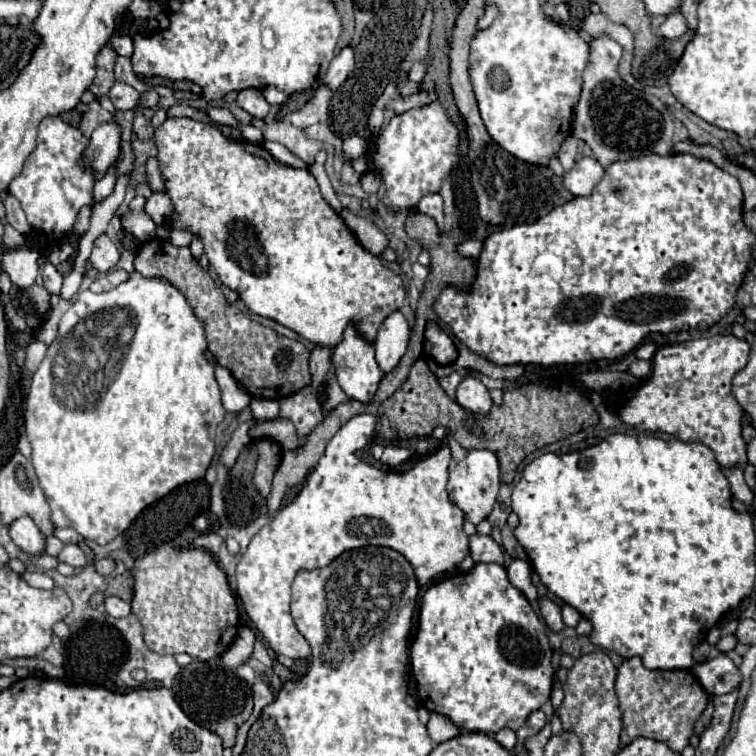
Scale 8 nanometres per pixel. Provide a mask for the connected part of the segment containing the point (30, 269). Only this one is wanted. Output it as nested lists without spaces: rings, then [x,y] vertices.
[[[21,248],[21,250],[11,250],[3,256],[1,262],[1,270],[7,272],[9,280],[17,286],[17,288],[31,288],[35,284],[37,272],[39,272],[39,252],[31,250],[31,248]]]

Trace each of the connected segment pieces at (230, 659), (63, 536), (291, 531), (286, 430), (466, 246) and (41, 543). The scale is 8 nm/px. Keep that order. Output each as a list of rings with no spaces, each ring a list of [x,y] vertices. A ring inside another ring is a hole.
[[[241,626],[241,634],[237,634],[237,642],[233,642],[233,646],[229,646],[229,650],[221,656],[223,664],[229,668],[239,668],[251,658],[253,644],[255,644],[255,632],[247,626]]]
[[[57,528],[55,536],[63,542],[63,544],[79,544],[83,542],[83,536],[77,534],[73,528]]]
[[[359,414],[351,418],[347,424],[339,428],[339,432],[331,438],[321,456],[317,468],[309,474],[303,490],[297,498],[281,508],[271,524],[263,528],[249,544],[241,562],[237,564],[239,572],[239,598],[251,622],[269,642],[269,646],[287,658],[305,660],[311,656],[311,648],[305,638],[299,634],[293,618],[289,614],[289,598],[291,584],[301,570],[325,568],[337,556],[347,550],[355,550],[361,546],[387,546],[401,552],[415,570],[415,576],[420,585],[425,585],[445,572],[453,572],[465,556],[469,556],[469,536],[463,532],[463,514],[449,502],[447,496],[447,466],[451,462],[449,446],[441,446],[439,450],[423,456],[411,470],[407,472],[383,472],[376,467],[365,464],[355,456],[355,450],[365,448],[369,439],[375,435],[377,417],[371,414]]]
[[[277,418],[273,422],[259,422],[253,430],[251,430],[251,438],[253,440],[275,440],[283,452],[287,450],[297,450],[299,448],[299,436],[295,434],[295,426],[289,420]]]
[[[470,238],[457,245],[457,251],[464,257],[478,258],[482,250],[482,242]]]
[[[19,518],[9,526],[11,540],[27,554],[41,556],[45,554],[45,536],[39,532],[31,518]]]

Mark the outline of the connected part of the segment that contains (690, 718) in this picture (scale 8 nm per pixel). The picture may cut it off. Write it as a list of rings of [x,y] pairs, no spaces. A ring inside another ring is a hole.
[[[639,656],[623,660],[617,670],[615,690],[623,712],[621,744],[633,742],[637,736],[665,742],[671,750],[681,752],[689,744],[693,726],[707,706],[709,694],[703,690],[691,670],[649,670]]]

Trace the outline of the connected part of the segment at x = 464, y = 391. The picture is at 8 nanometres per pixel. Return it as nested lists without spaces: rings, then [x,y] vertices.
[[[467,376],[459,388],[457,388],[457,402],[475,414],[489,414],[493,402],[489,396],[489,390],[483,386],[483,382],[479,378],[471,378]]]

